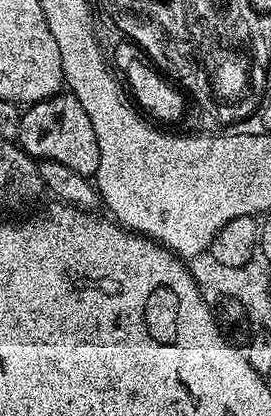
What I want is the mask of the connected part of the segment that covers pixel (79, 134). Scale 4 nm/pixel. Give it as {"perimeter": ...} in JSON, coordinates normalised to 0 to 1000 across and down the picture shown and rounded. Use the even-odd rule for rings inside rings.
{"perimeter":[[[229,219],[207,233],[118,245],[77,274],[63,339],[111,377],[199,385],[325,430],[354,418],[365,401],[365,334],[351,334],[343,281],[306,267],[306,248],[292,248],[269,219]]]}

